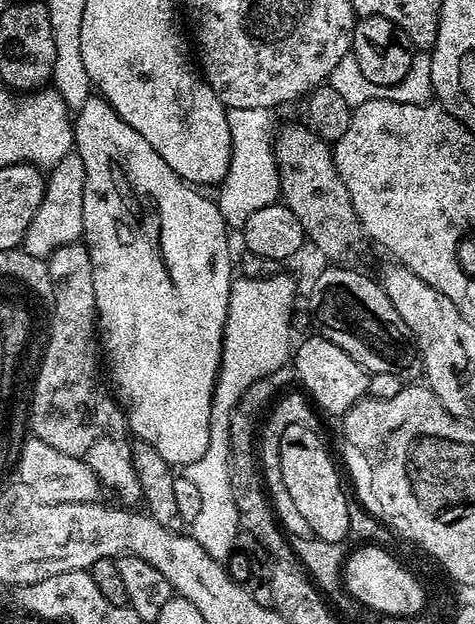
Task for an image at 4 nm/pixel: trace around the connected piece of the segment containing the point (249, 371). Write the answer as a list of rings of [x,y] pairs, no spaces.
[[[253,322],[249,323],[225,323],[225,332],[223,333],[223,341],[221,342],[221,365],[217,372],[217,381],[213,388],[213,404],[211,405],[211,413],[209,414],[209,444],[207,445],[207,453],[203,453],[203,457],[199,457],[199,461],[195,461],[191,465],[191,478],[195,481],[195,485],[199,488],[199,501],[203,504],[203,509],[199,509],[199,513],[195,517],[195,521],[191,524],[191,534],[193,540],[199,545],[203,545],[203,549],[208,553],[210,557],[218,561],[225,561],[225,558],[232,553],[233,547],[235,551],[235,544],[239,539],[240,519],[239,513],[236,511],[235,498],[232,492],[232,474],[230,464],[230,452],[229,452],[229,415],[232,414],[240,398],[243,397],[244,391],[248,389],[253,382],[259,381],[261,378],[268,377],[269,374],[275,373],[279,368],[286,366],[291,359],[291,339],[281,339],[277,342],[277,347],[261,347],[261,339],[257,339],[257,331],[253,331]]]

